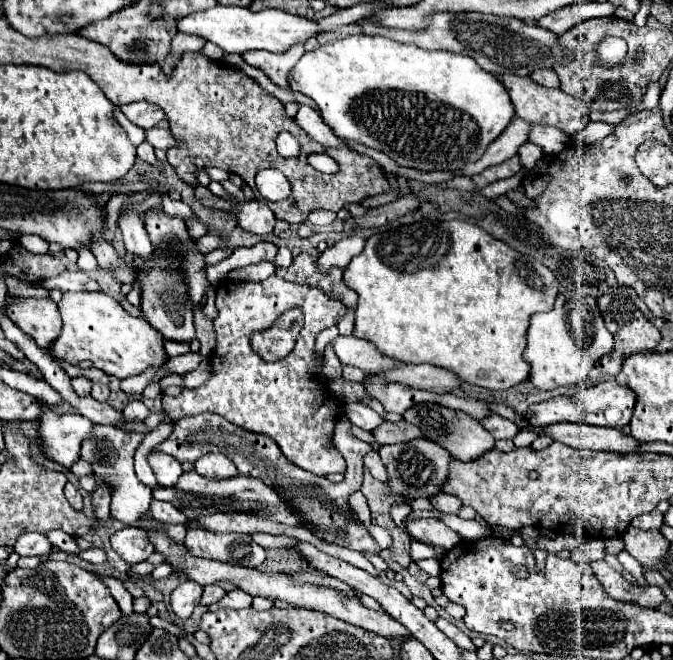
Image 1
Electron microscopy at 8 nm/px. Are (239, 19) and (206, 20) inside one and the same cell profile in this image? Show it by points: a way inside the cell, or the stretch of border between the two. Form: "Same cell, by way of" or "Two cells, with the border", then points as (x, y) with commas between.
Same cell, by way of (223, 25)

